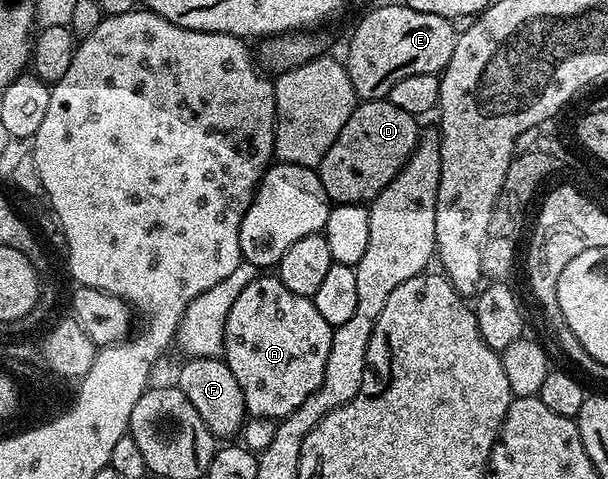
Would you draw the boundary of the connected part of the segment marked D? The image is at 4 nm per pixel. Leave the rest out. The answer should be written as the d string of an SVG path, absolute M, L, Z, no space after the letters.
M388 98L357 102L350 121L342 125L342 133L330 145L318 168L320 180L329 200L337 203L371 204L382 189L386 189L416 148L422 130L417 116L398 109Z

